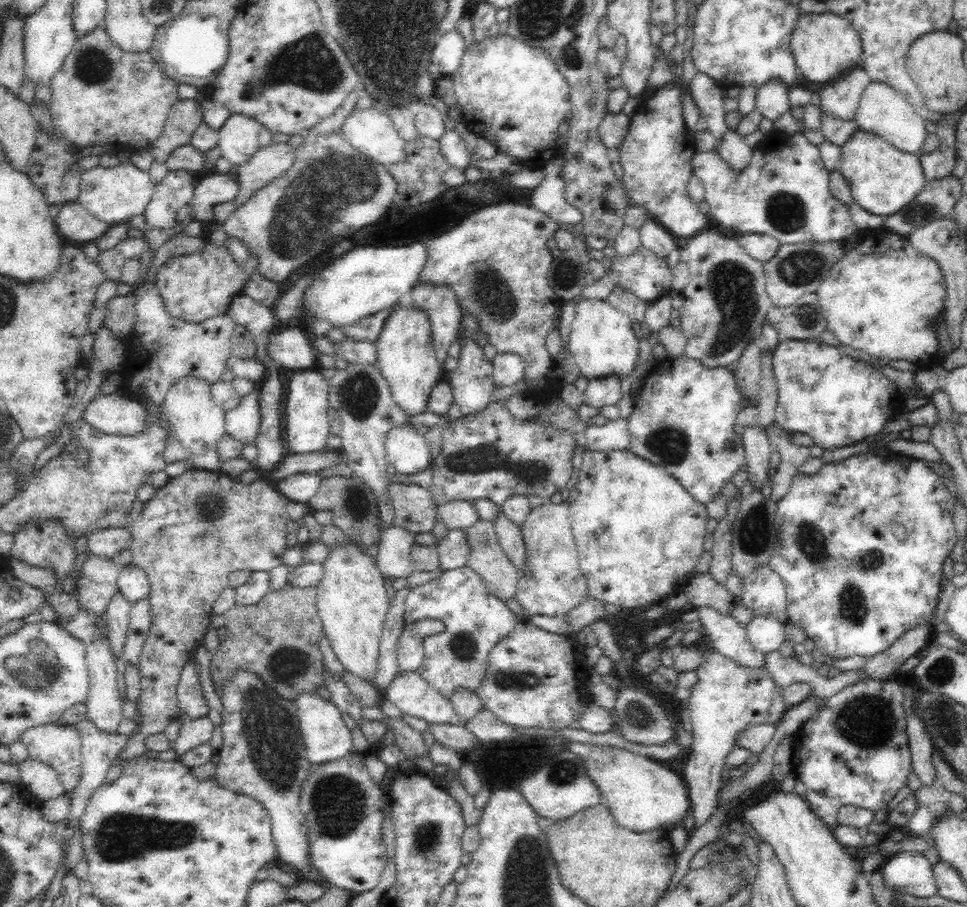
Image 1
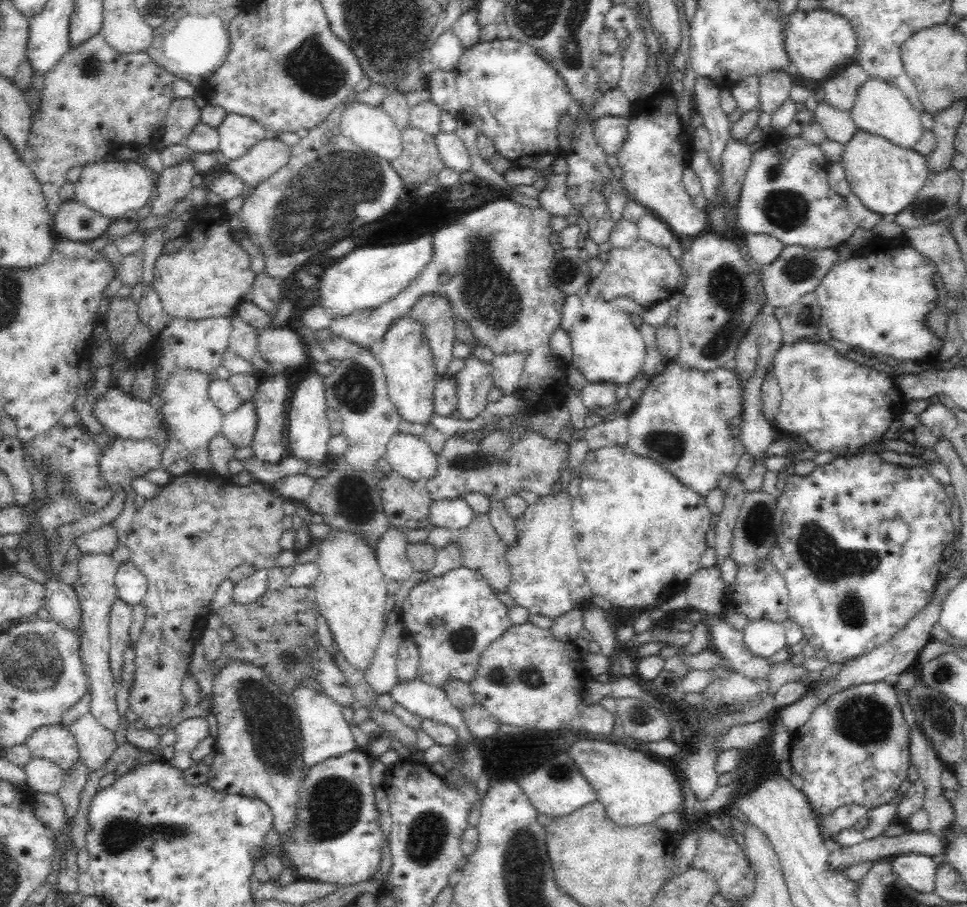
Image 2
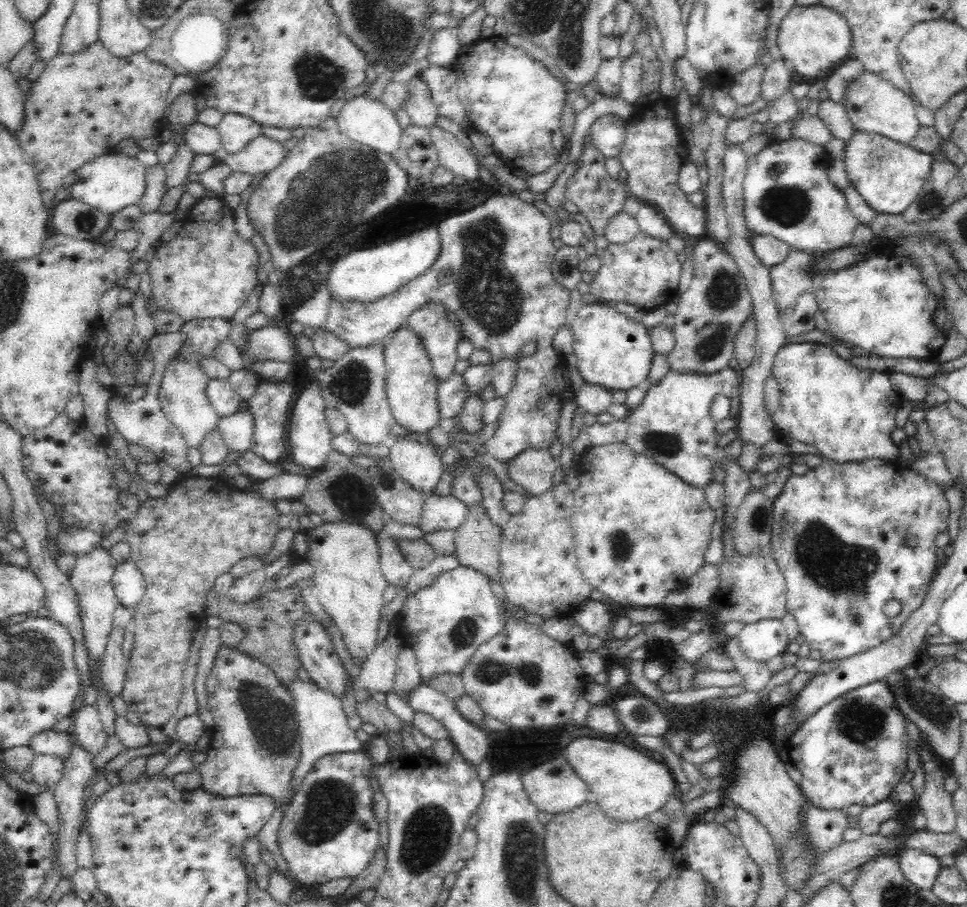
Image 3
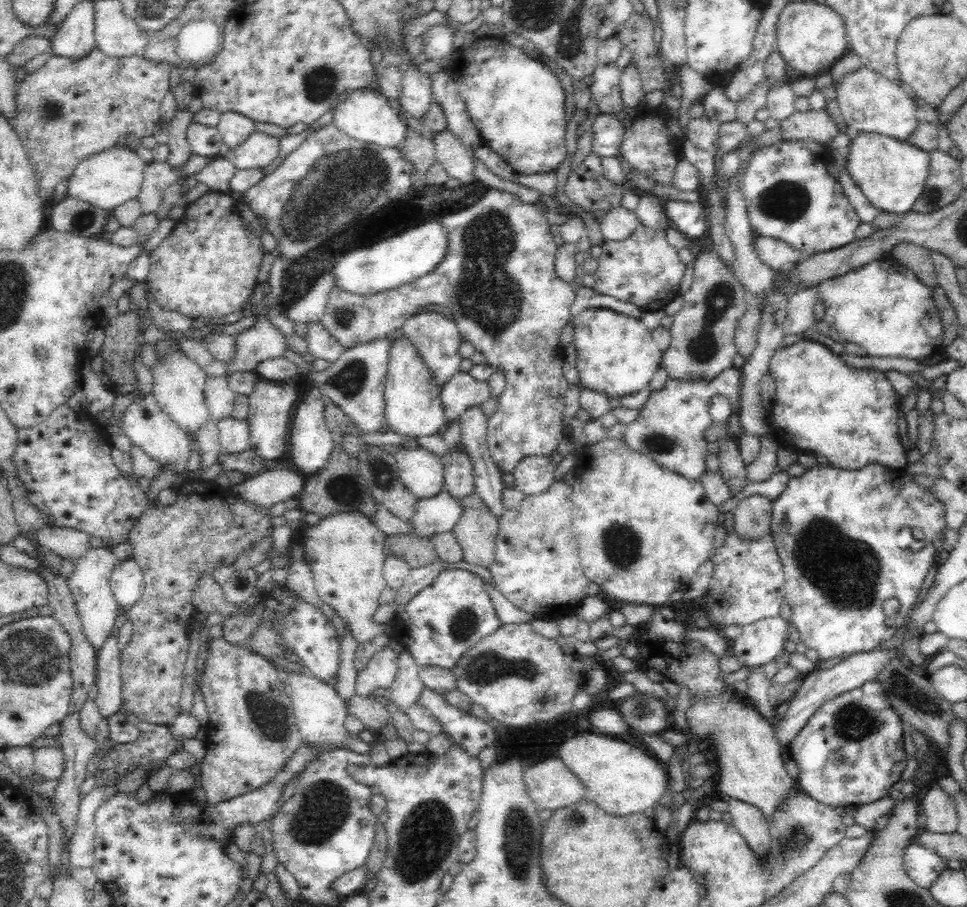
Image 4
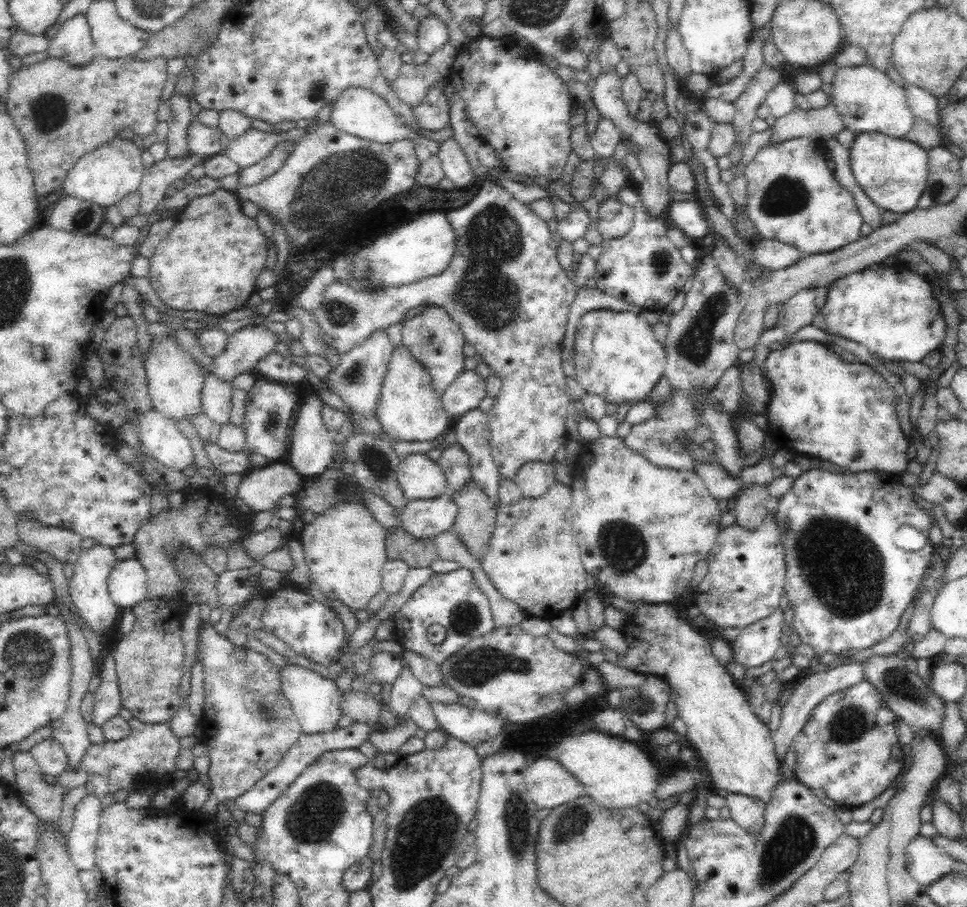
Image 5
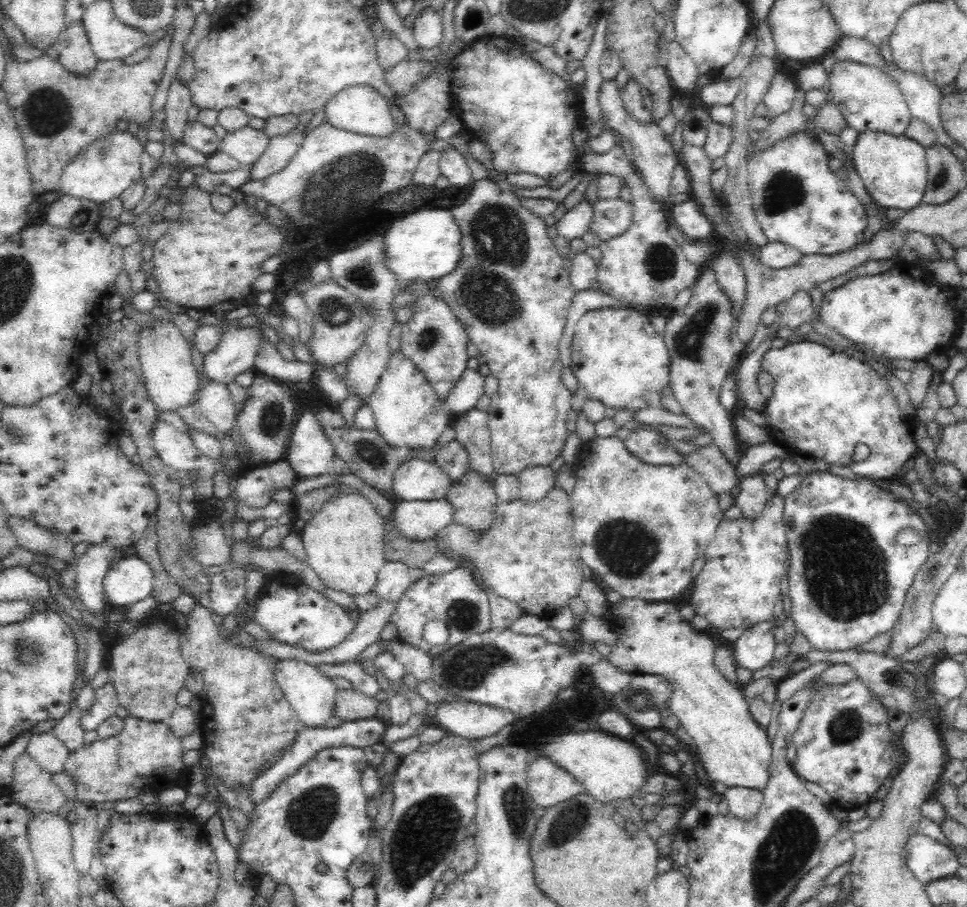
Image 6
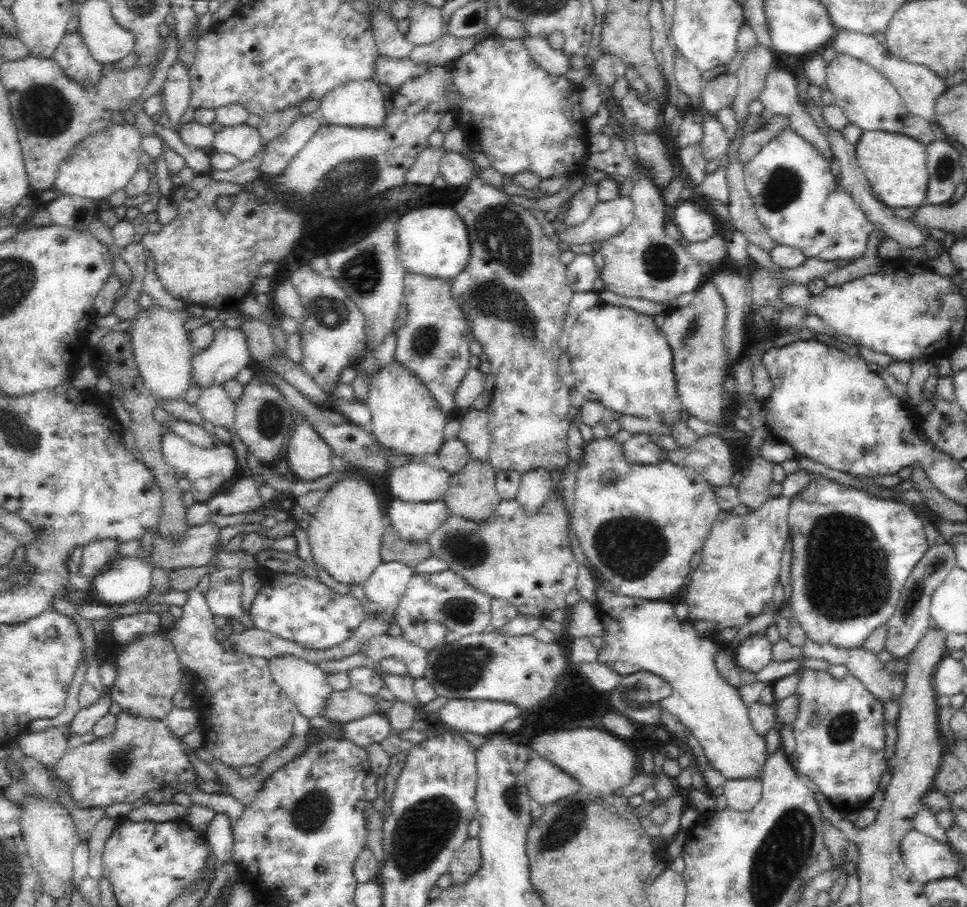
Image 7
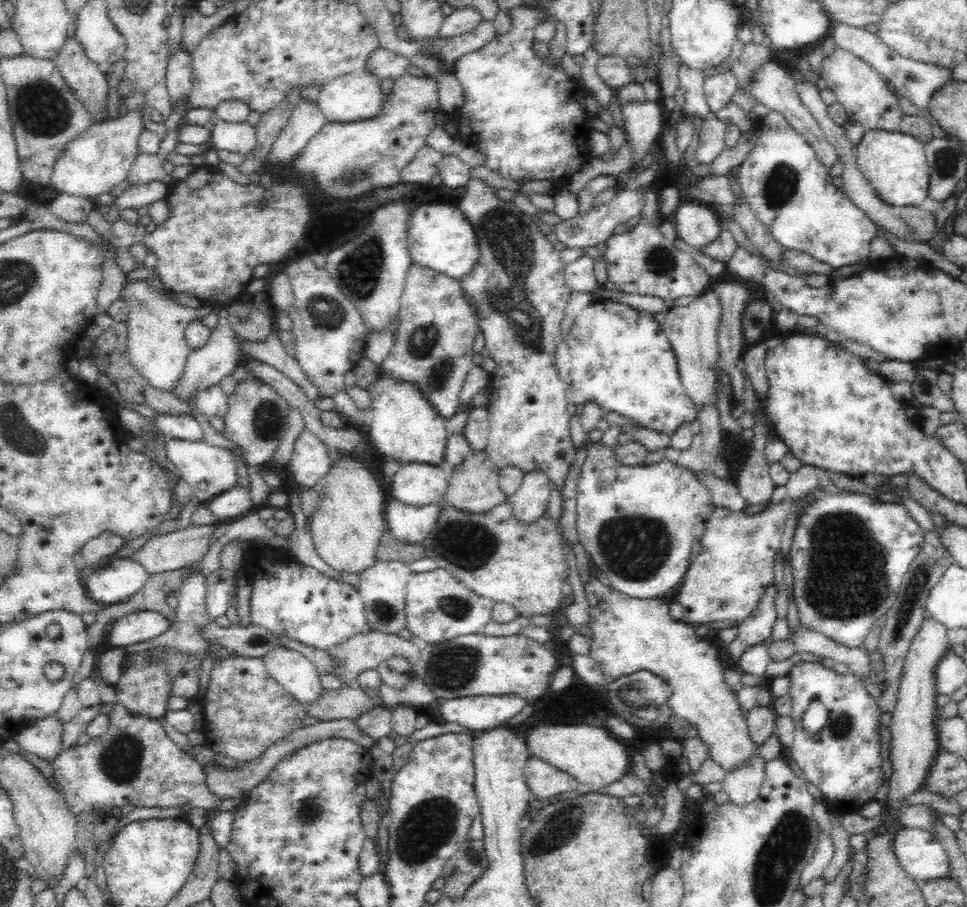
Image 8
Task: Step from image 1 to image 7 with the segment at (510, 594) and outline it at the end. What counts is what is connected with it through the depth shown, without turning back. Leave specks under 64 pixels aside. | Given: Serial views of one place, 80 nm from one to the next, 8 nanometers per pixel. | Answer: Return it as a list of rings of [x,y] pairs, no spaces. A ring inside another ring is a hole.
[[[468,460],[460,471],[450,475],[449,489],[442,498],[451,514],[487,521],[501,501],[495,489],[496,473],[489,462]]]

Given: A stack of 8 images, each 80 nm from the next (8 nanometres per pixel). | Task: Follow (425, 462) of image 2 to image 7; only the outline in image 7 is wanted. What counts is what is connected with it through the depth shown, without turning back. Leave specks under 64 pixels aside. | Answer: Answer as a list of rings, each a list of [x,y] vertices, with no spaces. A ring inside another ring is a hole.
[[[408,462],[389,470],[388,486],[395,499],[406,502],[432,502],[449,489],[450,474],[442,468]]]

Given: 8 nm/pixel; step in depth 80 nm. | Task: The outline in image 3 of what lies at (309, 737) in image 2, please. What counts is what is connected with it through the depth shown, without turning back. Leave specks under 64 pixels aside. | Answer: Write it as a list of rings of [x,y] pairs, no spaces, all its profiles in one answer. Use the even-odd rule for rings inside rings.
[[[294,679],[288,688],[293,698],[294,710],[296,711],[297,723],[301,736],[301,757],[299,766],[294,770],[294,792],[298,790],[304,778],[308,775],[314,764],[322,757],[329,754],[358,752],[364,750],[364,744],[358,741],[354,730],[347,723],[342,701],[328,690],[318,685]]]

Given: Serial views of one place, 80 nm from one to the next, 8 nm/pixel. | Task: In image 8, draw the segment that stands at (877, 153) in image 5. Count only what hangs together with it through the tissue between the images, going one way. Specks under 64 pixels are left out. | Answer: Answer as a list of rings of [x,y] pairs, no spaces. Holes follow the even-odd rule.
[[[867,130],[856,145],[857,165],[876,194],[896,210],[902,206],[924,207],[928,203],[929,168],[925,143],[911,134],[887,130]]]

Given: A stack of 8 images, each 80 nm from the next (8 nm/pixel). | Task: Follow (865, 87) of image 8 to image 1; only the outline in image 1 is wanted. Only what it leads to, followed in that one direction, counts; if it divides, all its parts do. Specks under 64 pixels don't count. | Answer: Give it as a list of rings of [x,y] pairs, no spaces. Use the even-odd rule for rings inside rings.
[[[871,82],[862,93],[855,121],[860,131],[866,131],[889,142],[894,148],[908,154],[918,154],[928,132],[925,120],[913,109],[913,106],[894,88],[882,83]]]

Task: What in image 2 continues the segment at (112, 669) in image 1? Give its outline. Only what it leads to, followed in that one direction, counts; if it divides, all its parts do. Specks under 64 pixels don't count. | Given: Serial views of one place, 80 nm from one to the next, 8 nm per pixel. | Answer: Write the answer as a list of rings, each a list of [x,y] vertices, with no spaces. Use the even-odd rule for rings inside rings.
[[[83,554],[79,558],[78,579],[73,584],[79,603],[81,604],[81,620],[85,624],[85,631],[81,637],[81,658],[85,664],[87,677],[89,678],[90,704],[89,713],[96,717],[96,721],[106,728],[115,731],[120,724],[122,715],[116,707],[115,678],[109,661],[111,649],[108,630],[108,616],[114,600],[117,598],[117,586],[115,575],[119,565],[108,554]]]

